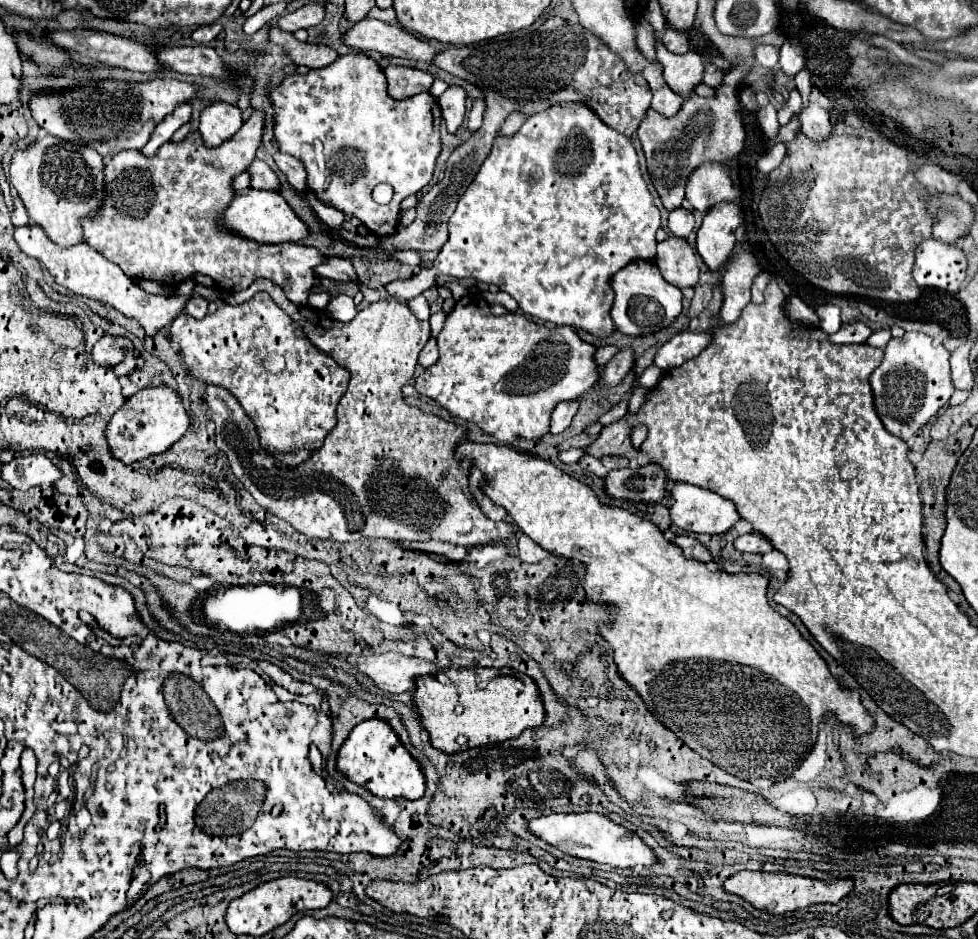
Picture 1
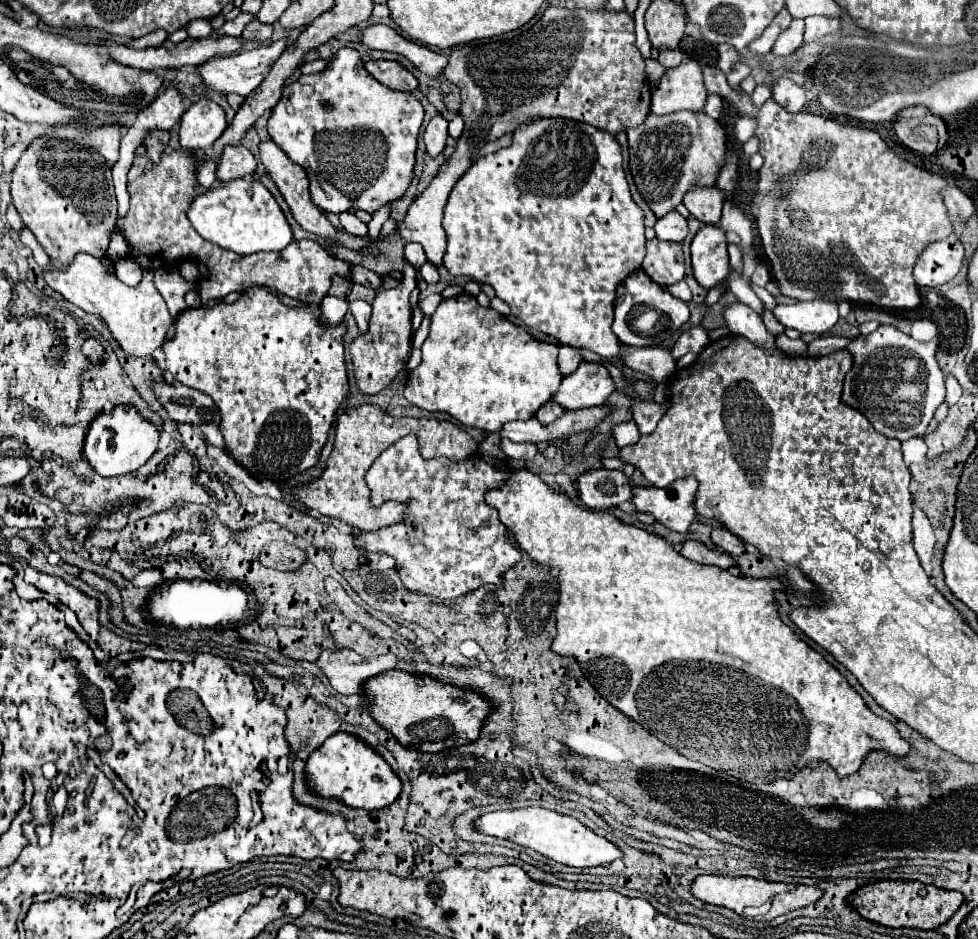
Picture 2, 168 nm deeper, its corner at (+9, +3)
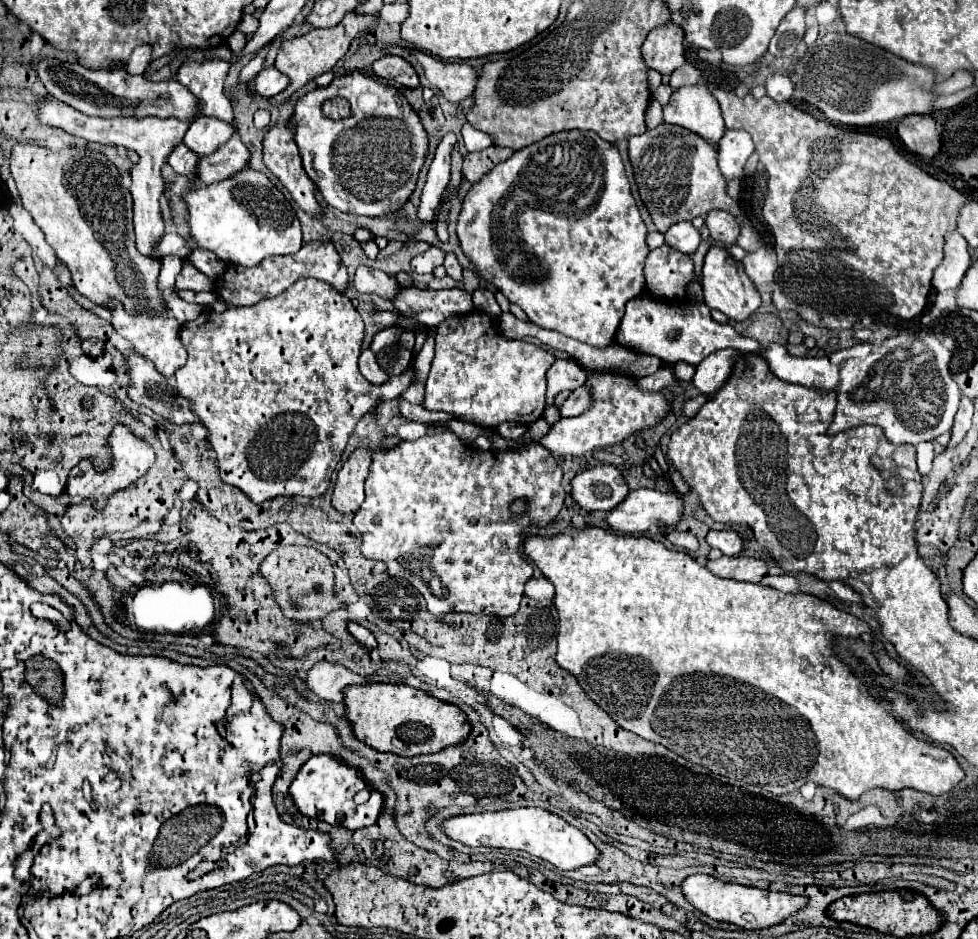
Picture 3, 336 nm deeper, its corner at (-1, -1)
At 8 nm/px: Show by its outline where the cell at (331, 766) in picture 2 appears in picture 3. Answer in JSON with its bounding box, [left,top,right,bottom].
[290,755,384,829]

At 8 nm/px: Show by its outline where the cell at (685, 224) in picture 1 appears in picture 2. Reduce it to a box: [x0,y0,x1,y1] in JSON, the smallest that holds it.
[654,211,688,243]

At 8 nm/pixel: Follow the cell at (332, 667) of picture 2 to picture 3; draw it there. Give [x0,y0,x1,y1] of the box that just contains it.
[306,663,366,701]

